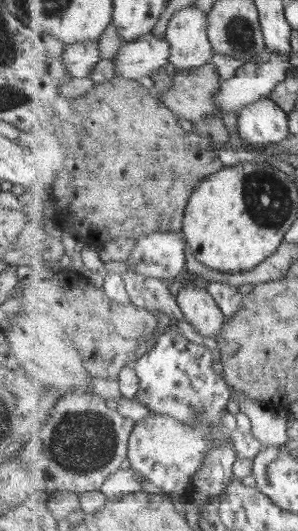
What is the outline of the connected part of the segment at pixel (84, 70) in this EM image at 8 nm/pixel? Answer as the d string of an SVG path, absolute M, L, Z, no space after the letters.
M99 41L67 44L63 52L63 64L74 77L89 77L92 69L99 63Z

